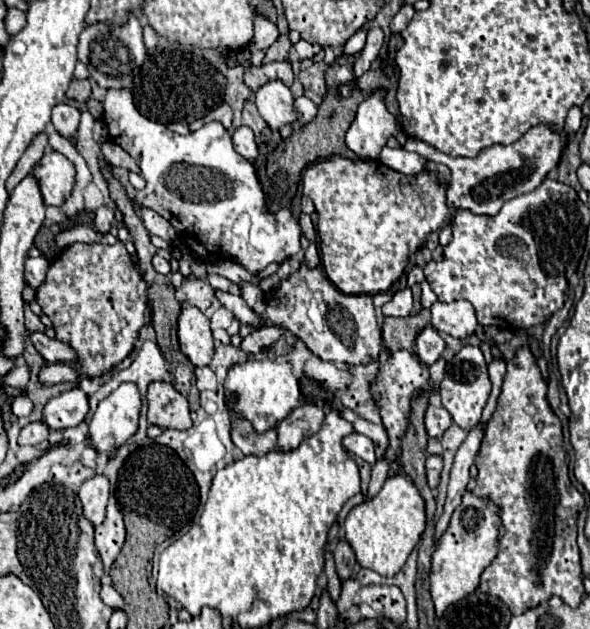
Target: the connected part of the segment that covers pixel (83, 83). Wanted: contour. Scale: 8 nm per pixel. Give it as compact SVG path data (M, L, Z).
M73 80L69 84L66 97L77 102L87 102L91 96L91 84L89 80Z

